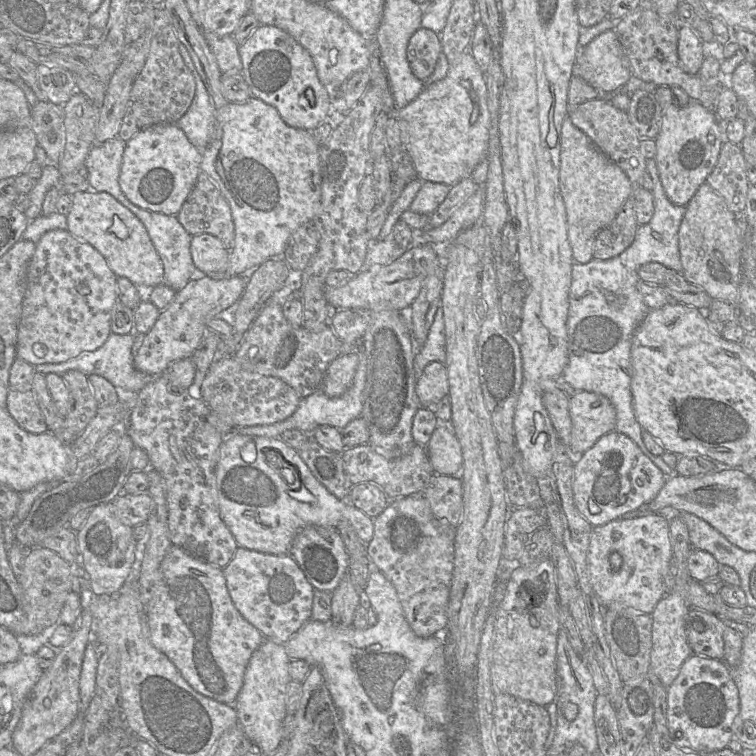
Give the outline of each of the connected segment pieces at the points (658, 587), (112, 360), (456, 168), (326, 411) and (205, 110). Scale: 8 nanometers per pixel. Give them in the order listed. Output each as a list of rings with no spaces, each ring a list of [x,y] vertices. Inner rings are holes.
[[[659,513],[636,518],[618,518],[593,528],[587,560],[590,580],[602,605],[620,602],[651,614],[664,595],[664,578],[669,573],[672,556],[670,522]],[[618,552],[622,563],[618,569],[611,564],[611,555]]]
[[[132,332],[127,335],[111,333],[106,342],[97,350],[84,352],[78,357],[70,359],[63,363],[42,364],[34,366],[35,372],[41,374],[56,373],[61,375],[68,370],[78,370],[89,376],[97,374],[110,383],[112,383],[122,394],[137,394],[145,387],[154,377],[137,370],[134,367],[134,353],[137,349],[137,336]]]
[[[466,51],[457,63],[449,66],[447,75],[427,86],[413,101],[396,110],[401,140],[410,155],[418,177],[423,182],[443,183],[453,186],[466,177],[484,159],[488,159],[490,113],[487,105],[485,75],[472,54]]]
[[[360,351],[360,361],[357,366],[353,384],[342,396],[329,398],[321,389],[319,389],[309,396],[301,399],[296,411],[287,419],[271,425],[235,428],[235,432],[241,435],[276,438],[279,437],[284,431],[291,429],[297,429],[306,432],[307,434],[311,434],[315,428],[322,425],[332,426],[341,430],[351,421],[361,416],[365,382],[366,359],[363,356],[362,351]]]
[[[179,42],[180,55],[195,80],[195,95],[186,113],[176,122],[189,141],[201,152],[208,146],[216,130],[215,107],[187,48]]]

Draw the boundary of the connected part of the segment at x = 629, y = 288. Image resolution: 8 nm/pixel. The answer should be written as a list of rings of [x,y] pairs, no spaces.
[[[655,159],[646,160],[646,170],[654,184],[650,191],[654,200],[654,214],[649,223],[638,226],[634,241],[618,256],[607,260],[593,258],[588,263],[574,262],[572,265],[566,324],[568,362],[561,378],[576,391],[594,392],[608,398],[616,411],[615,431],[632,439],[664,474],[672,477],[674,470],[663,461],[662,456],[653,455],[643,441],[643,429],[633,409],[630,353],[633,334],[650,311],[638,291],[638,270],[644,264],[656,262],[682,273],[678,232],[686,206],[675,205],[667,198]]]

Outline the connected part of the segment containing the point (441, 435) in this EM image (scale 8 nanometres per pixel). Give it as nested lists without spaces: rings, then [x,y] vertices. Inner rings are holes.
[[[437,427],[433,432],[426,451],[435,473],[456,476],[463,468],[462,447],[454,431],[447,427]]]

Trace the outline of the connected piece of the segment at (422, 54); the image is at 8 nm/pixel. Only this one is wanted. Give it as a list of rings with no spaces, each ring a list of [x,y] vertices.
[[[419,28],[410,37],[406,55],[409,66],[419,80],[426,80],[433,73],[441,43],[439,34],[431,29]]]

